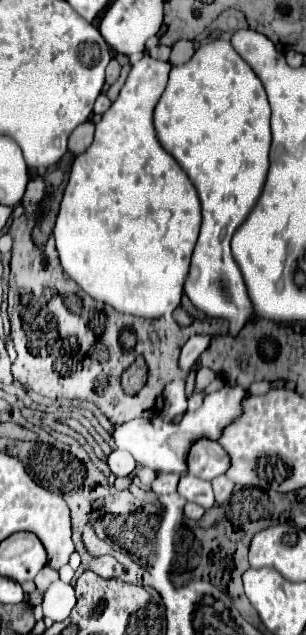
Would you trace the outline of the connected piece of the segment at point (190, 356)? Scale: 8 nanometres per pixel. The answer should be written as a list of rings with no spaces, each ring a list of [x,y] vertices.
[[[192,336],[186,344],[184,344],[184,348],[182,348],[182,354],[180,354],[180,362],[178,362],[178,366],[180,366],[182,370],[190,372],[192,366],[194,366],[194,362],[198,360],[200,352],[202,352],[206,346],[209,346],[210,342],[211,336]]]

